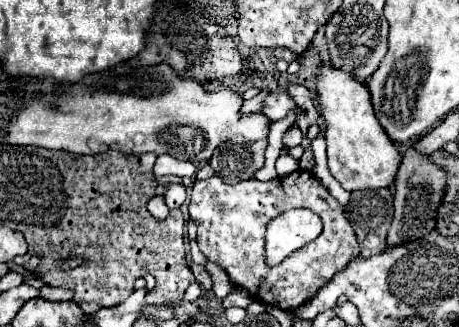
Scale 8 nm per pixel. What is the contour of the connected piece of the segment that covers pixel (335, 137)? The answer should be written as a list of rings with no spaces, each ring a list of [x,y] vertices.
[[[331,64],[321,66],[315,84],[327,124],[327,158],[333,178],[349,192],[391,188],[401,164],[401,154],[379,126],[367,86],[353,82],[351,74],[341,72]]]

